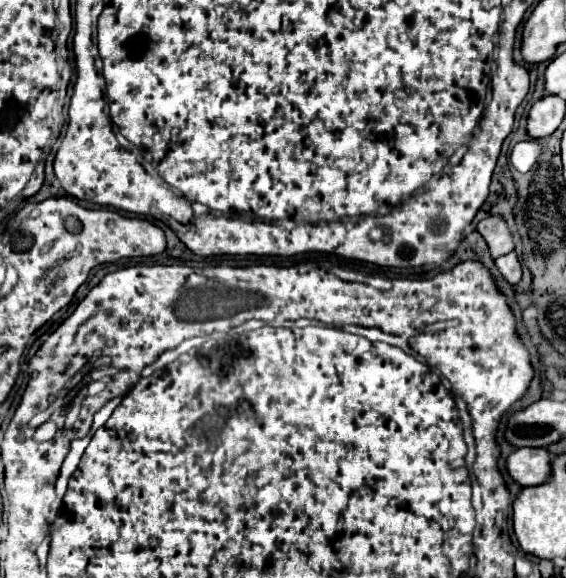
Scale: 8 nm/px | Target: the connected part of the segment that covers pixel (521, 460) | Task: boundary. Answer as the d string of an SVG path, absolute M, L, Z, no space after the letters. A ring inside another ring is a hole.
M518 448L506 458L506 470L516 484L536 486L548 480L550 460L544 448Z

